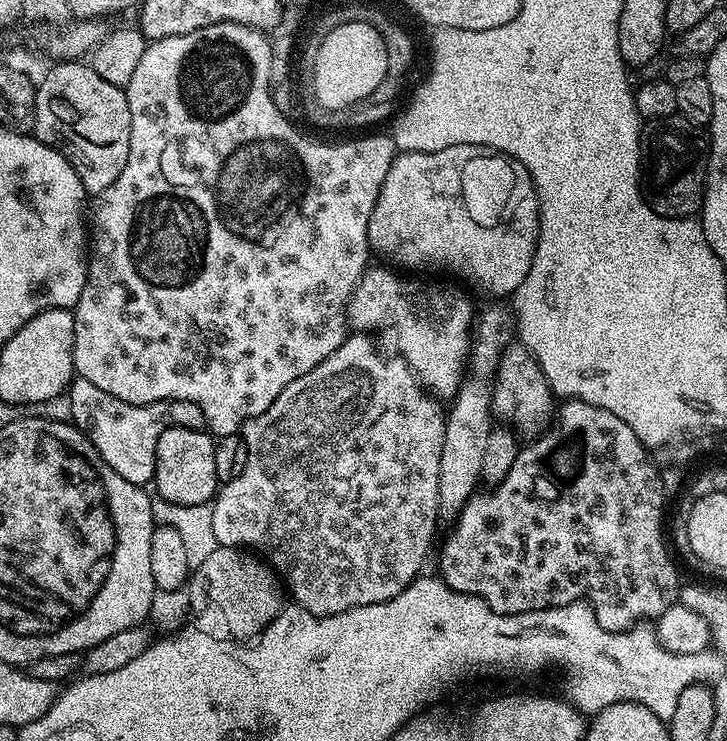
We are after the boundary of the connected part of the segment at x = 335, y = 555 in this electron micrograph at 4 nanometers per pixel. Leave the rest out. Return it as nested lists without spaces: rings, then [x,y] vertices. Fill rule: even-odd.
[[[352,334],[314,370],[302,374],[265,412],[248,421],[242,429],[246,442],[246,466],[242,474],[230,483],[223,485],[214,497],[213,526],[214,537],[222,547],[251,550],[259,554],[275,571],[286,585],[287,591],[297,605],[315,616],[333,616],[342,614],[358,606],[385,604],[400,593],[409,582],[421,575],[424,559],[432,548],[432,539],[436,536],[436,524],[440,515],[438,498],[438,470],[442,470],[442,438],[444,437],[445,409],[441,401],[420,384],[420,379],[410,370],[410,366],[398,354],[383,356],[376,349],[373,337],[368,334]]]

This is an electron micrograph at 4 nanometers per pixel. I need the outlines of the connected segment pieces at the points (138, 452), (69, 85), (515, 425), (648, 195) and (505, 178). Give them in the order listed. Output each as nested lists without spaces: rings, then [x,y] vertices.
[[[76,376],[68,385],[66,395],[72,411],[71,423],[75,424],[80,433],[98,450],[106,466],[110,466],[114,474],[122,474],[126,482],[134,482],[141,486],[153,483],[156,474],[158,438],[166,429],[205,427],[204,412],[194,402],[185,400],[159,400],[153,404],[122,402],[122,398],[114,398],[114,394],[98,390],[94,382],[86,382],[86,378],[81,376]]]
[[[65,60],[51,66],[36,89],[34,135],[39,143],[50,146],[68,161],[85,193],[102,193],[122,174],[122,166],[126,166],[126,158],[130,158],[127,91],[110,86],[110,82],[94,74],[88,62]]]
[[[509,346],[500,356],[492,385],[492,411],[521,437],[532,438],[549,427],[554,416],[554,393],[538,362],[523,346]]]
[[[679,114],[650,120],[640,134],[640,171],[645,200],[663,216],[692,218],[704,202],[704,178],[708,174],[710,140],[697,125]]]
[[[455,144],[446,146],[446,150],[437,152],[400,152],[394,159],[390,170],[386,174],[386,182],[382,182],[382,190],[378,190],[378,202],[374,202],[374,210],[370,210],[370,226],[368,227],[368,247],[373,253],[381,256],[383,263],[404,268],[433,268],[436,272],[449,272],[460,280],[469,284],[469,289],[477,288],[484,296],[511,297],[513,292],[522,286],[526,274],[530,270],[530,262],[534,258],[534,250],[538,242],[540,229],[540,203],[536,197],[536,187],[528,171],[513,156],[503,156],[500,152],[493,152],[490,148],[483,148],[481,144]]]

